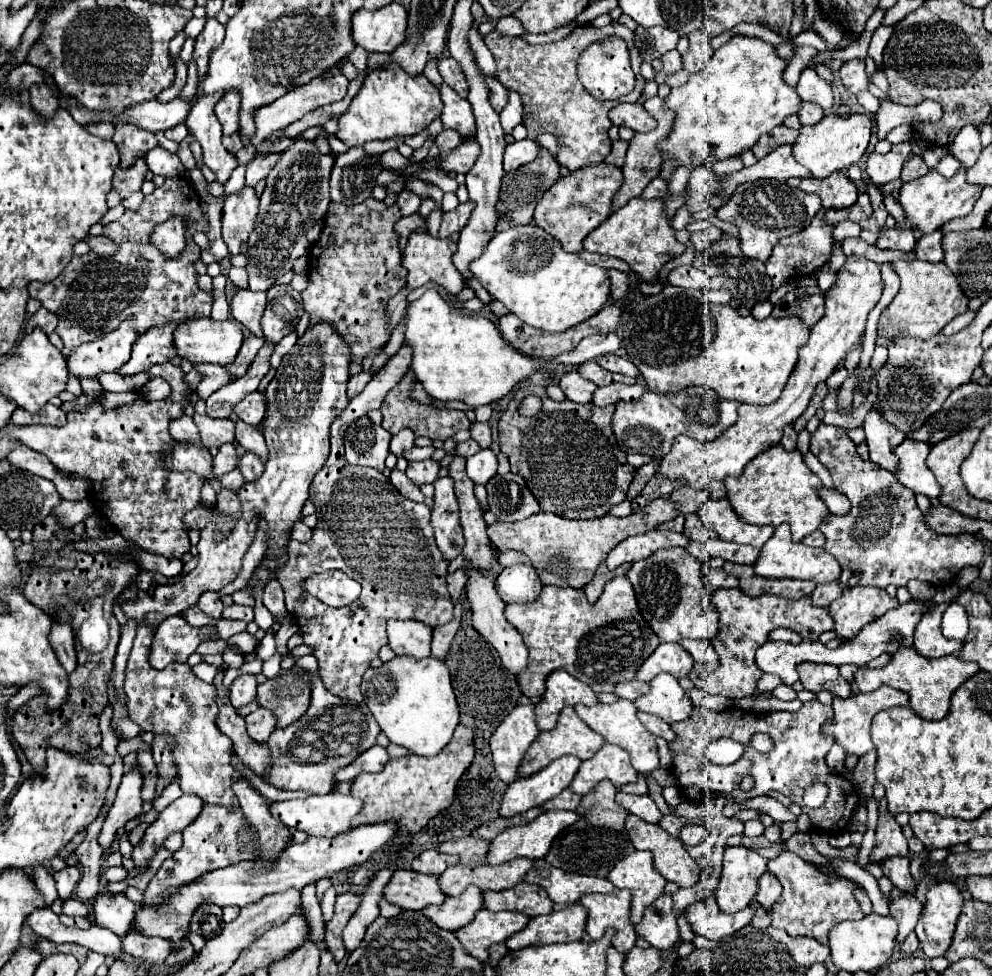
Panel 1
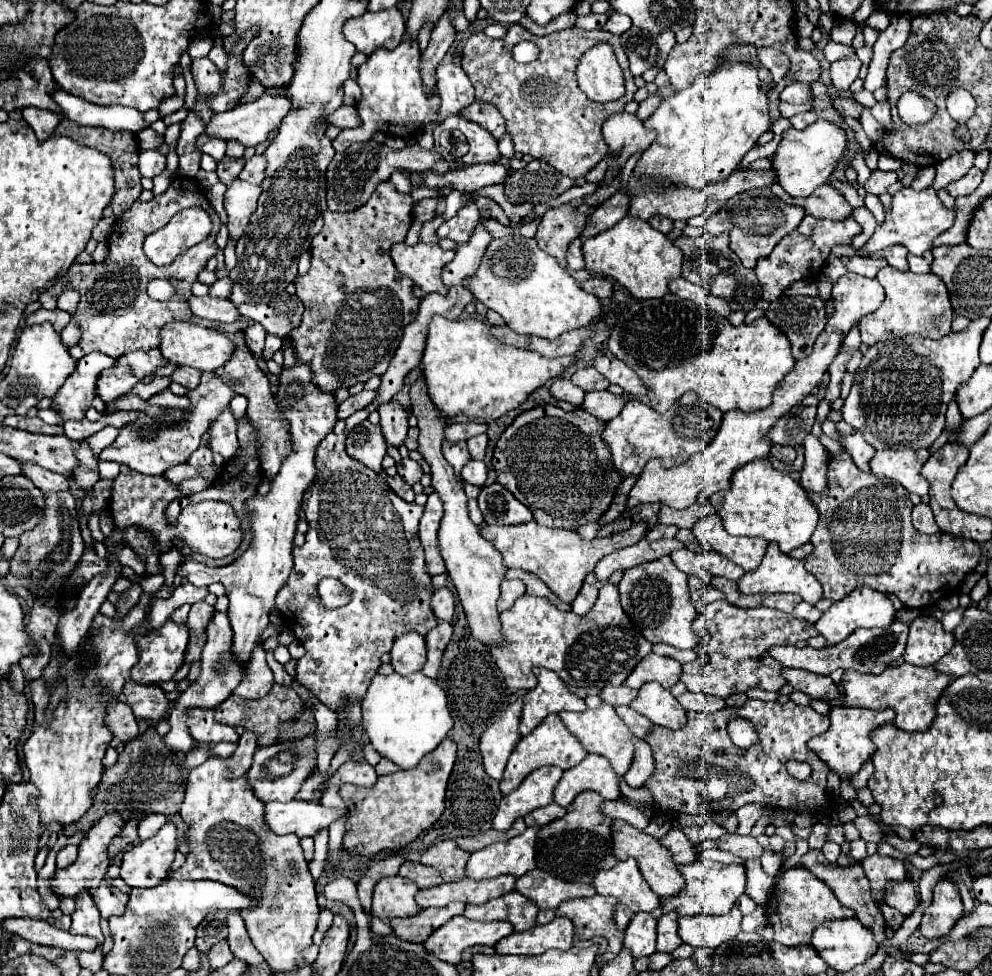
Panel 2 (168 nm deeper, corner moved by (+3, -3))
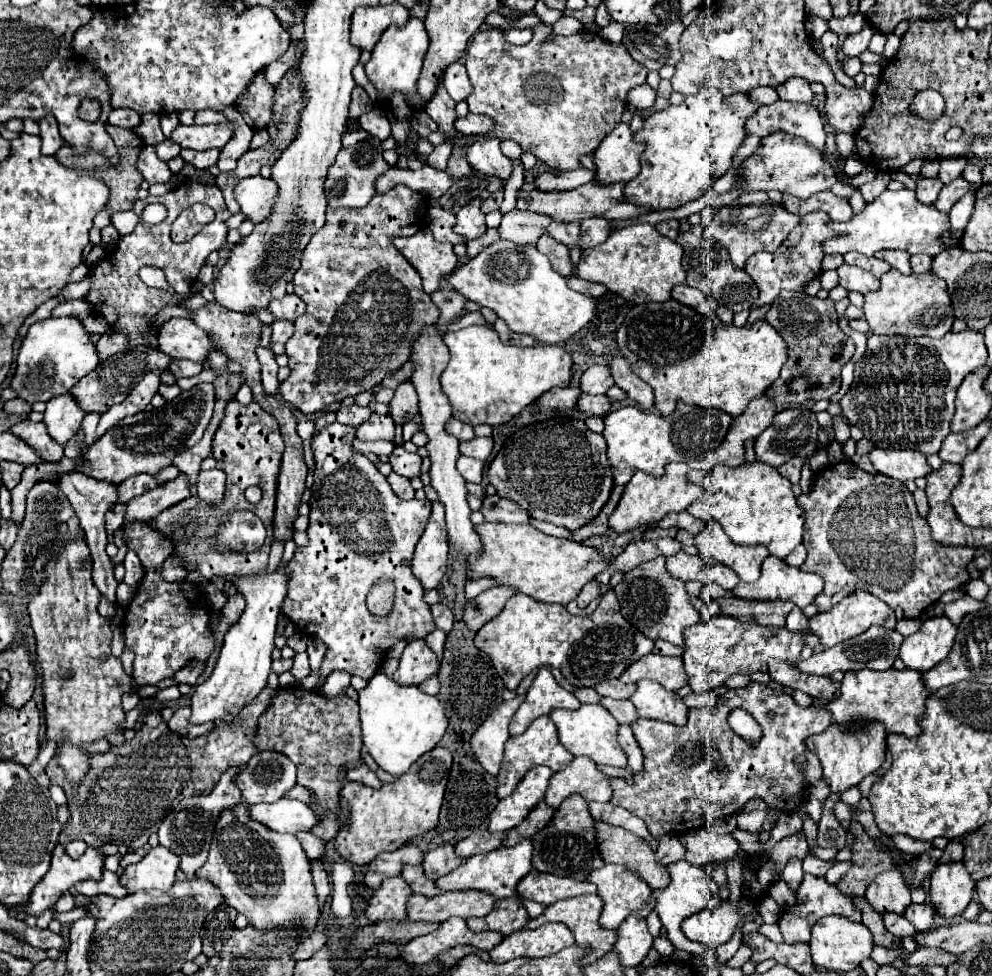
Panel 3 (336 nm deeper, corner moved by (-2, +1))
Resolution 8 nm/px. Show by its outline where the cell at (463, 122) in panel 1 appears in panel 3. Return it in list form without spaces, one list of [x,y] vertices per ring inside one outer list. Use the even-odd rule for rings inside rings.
[[[474,136],[474,140],[464,150],[466,150],[466,160],[474,170],[498,178],[510,176],[512,162],[502,154],[498,138]]]

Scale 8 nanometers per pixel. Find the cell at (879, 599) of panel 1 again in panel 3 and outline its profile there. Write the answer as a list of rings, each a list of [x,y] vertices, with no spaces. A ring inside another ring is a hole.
[[[860,590],[860,592],[854,592],[850,596],[846,596],[842,602],[838,602],[834,608],[830,608],[828,612],[818,612],[810,618],[810,632],[818,634],[822,644],[826,644],[828,648],[846,640],[846,638],[854,638],[858,634],[862,634],[866,628],[870,628],[872,624],[878,624],[878,626],[884,626],[884,628],[894,628],[896,626],[896,616],[894,616],[894,610],[884,604],[880,598],[872,596],[870,592],[866,590]]]

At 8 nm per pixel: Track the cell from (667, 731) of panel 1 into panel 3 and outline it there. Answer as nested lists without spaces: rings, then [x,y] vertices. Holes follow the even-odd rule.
[[[600,698],[600,704],[610,710],[610,714],[620,722],[620,724],[632,724],[638,720],[638,710],[630,700],[614,700],[614,698]]]

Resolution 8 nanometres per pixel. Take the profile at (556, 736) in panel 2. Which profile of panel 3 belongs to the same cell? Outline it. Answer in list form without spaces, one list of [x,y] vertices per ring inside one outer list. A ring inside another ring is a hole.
[[[540,716],[530,724],[530,728],[524,734],[512,736],[508,740],[504,760],[502,760],[502,768],[500,768],[500,774],[498,774],[496,794],[498,794],[498,798],[510,796],[514,792],[514,788],[518,786],[518,782],[524,778],[524,774],[534,766],[544,764],[544,766],[552,768],[554,772],[558,772],[558,770],[564,770],[572,760],[574,760],[574,756],[570,756],[570,752],[566,752],[566,748],[558,740],[558,728],[552,722],[552,718],[550,716]]]

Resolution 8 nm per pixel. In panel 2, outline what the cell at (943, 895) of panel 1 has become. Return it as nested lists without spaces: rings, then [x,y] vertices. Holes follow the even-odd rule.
[[[941,878],[933,890],[933,902],[925,908],[921,920],[921,934],[927,940],[939,940],[949,934],[955,922],[963,916],[963,902],[953,880]]]

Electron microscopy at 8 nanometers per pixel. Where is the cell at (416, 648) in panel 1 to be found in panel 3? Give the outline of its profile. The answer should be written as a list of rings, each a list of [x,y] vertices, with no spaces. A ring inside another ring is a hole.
[[[416,638],[408,642],[400,656],[400,666],[394,672],[394,680],[398,684],[420,684],[432,674],[438,672],[438,658],[436,654],[426,646],[424,640]]]

